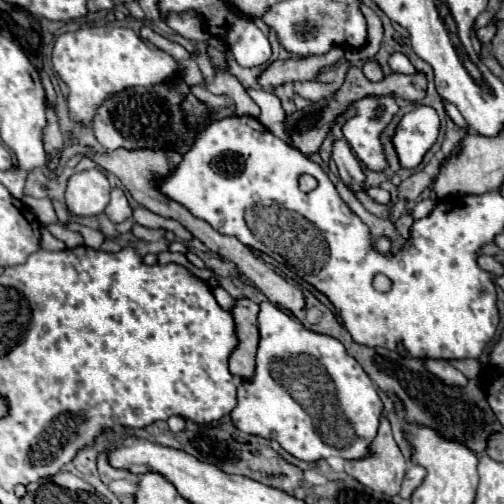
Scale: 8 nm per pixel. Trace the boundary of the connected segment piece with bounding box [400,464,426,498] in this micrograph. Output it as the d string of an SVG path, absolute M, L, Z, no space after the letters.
M410 466L408 468L408 472L406 472L406 476L404 476L404 482L402 482L402 490L400 490L400 496L404 496L404 498L410 498L412 496L412 492L422 484L422 480L424 480L424 468L420 468L420 466Z

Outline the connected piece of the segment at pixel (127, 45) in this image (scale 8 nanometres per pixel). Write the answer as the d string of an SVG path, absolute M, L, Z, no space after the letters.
M90 26L58 36L52 50L52 64L70 90L70 118L86 124L92 122L98 104L110 94L128 86L152 86L158 82L166 82L178 68L176 60L170 54L154 46L150 48L130 28L120 26Z

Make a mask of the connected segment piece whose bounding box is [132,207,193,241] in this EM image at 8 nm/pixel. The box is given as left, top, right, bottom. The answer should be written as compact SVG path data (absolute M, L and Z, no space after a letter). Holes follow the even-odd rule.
M138 207L133 210L132 214L133 220L146 228L157 229L161 228L173 232L180 239L187 241L187 238L193 238L192 234L188 232L179 222L172 219L167 219L158 216L149 210ZM180 226L180 228L178 228Z

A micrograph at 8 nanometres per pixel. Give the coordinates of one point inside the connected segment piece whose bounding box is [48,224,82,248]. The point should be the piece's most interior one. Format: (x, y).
(72, 239)

